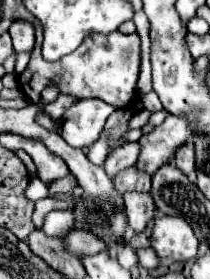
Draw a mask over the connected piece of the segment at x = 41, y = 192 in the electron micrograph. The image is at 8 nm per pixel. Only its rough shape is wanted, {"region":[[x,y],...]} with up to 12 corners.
{"region":[[34,176],[26,196],[34,202],[48,197],[48,186]]}

